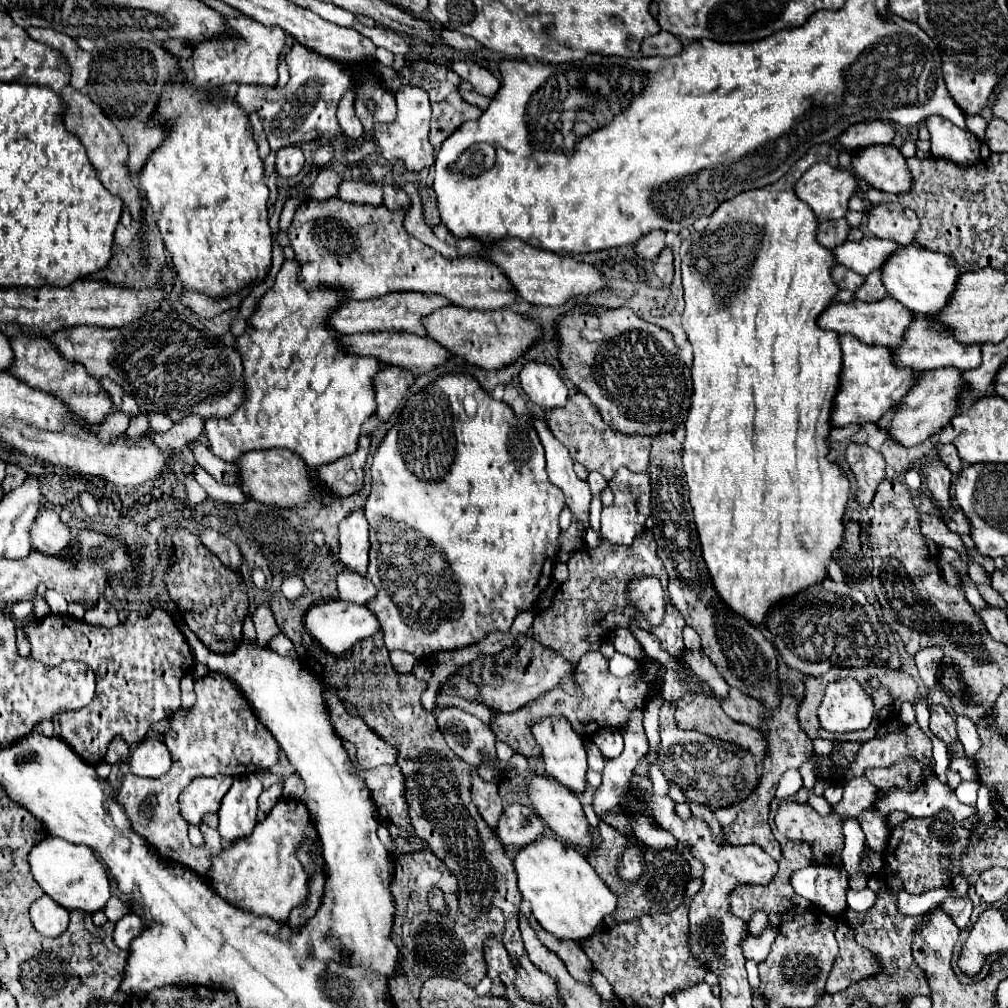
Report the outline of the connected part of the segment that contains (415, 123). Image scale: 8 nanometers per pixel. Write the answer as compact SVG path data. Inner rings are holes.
M403 85L397 93L397 117L393 123L375 124L375 143L383 159L401 159L405 163L405 169L411 173L419 173L435 163L435 149L431 149L429 143L429 121L431 121L431 105L429 97L421 87L415 85Z

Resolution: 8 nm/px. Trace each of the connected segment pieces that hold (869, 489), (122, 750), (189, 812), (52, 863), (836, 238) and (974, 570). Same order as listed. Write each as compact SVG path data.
M849 443L845 459L857 479L855 499L863 509L867 509L877 491L877 485L885 479L885 461L879 451L857 443Z
M115 737L115 739L109 743L105 761L107 761L109 765L115 765L115 763L121 763L121 761L127 761L127 757L129 757L129 745L127 745L121 737Z
M215 775L215 777L197 777L193 779L183 793L179 795L179 807L187 825L201 825L203 815L217 813L221 799L229 791L233 777Z
M47 837L41 843L37 843L29 853L29 865L41 889L53 901L57 901L61 907L69 911L79 909L85 913L95 913L95 911L101 911L111 897L105 867L95 857L95 853L85 845L73 845L59 837Z
M845 219L821 221L817 227L817 243L827 249L833 249L839 243L847 241L847 231L849 231L849 223Z
M969 561L967 565L968 574L975 584L985 584L991 586L989 574L983 569L983 567L977 564L975 561Z

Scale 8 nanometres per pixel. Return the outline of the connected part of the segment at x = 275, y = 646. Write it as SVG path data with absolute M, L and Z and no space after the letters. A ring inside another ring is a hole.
M279 633L279 635L275 635L271 641L269 641L269 647L275 651L275 653L279 653L281 657L285 657L285 655L289 655L291 659L297 659L297 651L295 651L295 647L293 647L293 643L283 635L283 633Z

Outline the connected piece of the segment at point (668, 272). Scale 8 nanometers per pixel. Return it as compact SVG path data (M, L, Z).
M663 249L659 253L657 261L653 263L653 269L655 269L655 275L665 285L671 285L671 281L673 281L673 255L671 255L671 249Z

